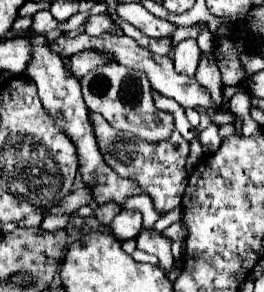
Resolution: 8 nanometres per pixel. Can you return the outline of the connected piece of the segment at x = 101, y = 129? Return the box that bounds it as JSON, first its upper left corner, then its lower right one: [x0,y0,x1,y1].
[90,112,188,214]

